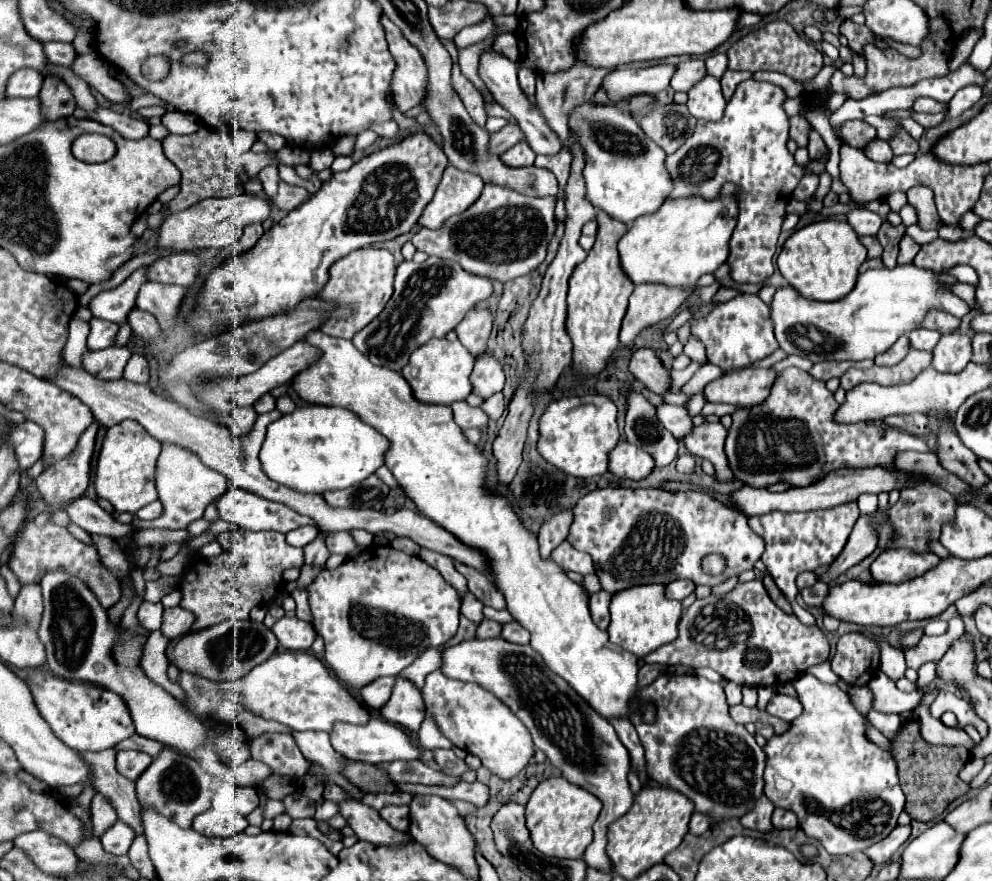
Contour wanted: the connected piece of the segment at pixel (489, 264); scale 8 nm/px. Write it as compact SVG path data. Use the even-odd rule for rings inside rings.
M488 183L480 199L470 209L466 209L460 217L450 217L444 223L444 229L432 231L432 229L420 227L414 233L412 243L416 245L418 251L426 251L428 255L436 255L440 259L456 261L468 273L476 273L480 277L490 277L490 279L508 283L508 281L514 281L516 277L528 275L530 271L538 269L540 263L546 259L548 243L556 231L554 207L556 207L556 197L528 197L514 189Z

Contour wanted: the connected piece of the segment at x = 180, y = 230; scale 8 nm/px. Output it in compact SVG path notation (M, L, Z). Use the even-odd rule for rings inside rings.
M234 195L226 199L204 199L180 213L170 215L162 227L158 237L158 249L172 251L196 251L196 249L224 249L240 239L244 225L252 221L264 221L270 215L270 205L260 195Z

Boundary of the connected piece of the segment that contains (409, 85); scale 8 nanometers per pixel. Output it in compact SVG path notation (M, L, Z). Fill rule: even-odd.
M382 17L386 37L396 57L396 77L392 79L392 91L396 93L396 105L400 113L406 113L424 103L428 95L428 67L420 51L406 41L396 25L388 17Z

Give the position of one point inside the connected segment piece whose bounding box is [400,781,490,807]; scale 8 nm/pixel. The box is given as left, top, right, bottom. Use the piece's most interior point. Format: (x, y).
(476, 793)

